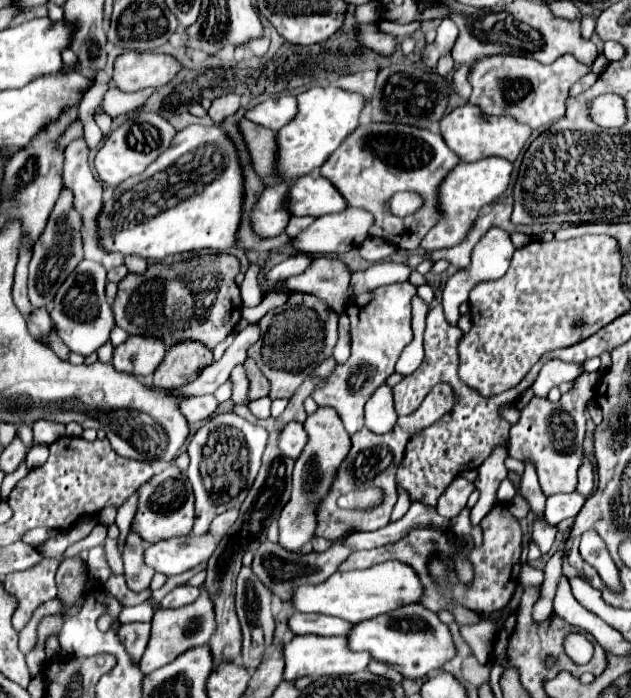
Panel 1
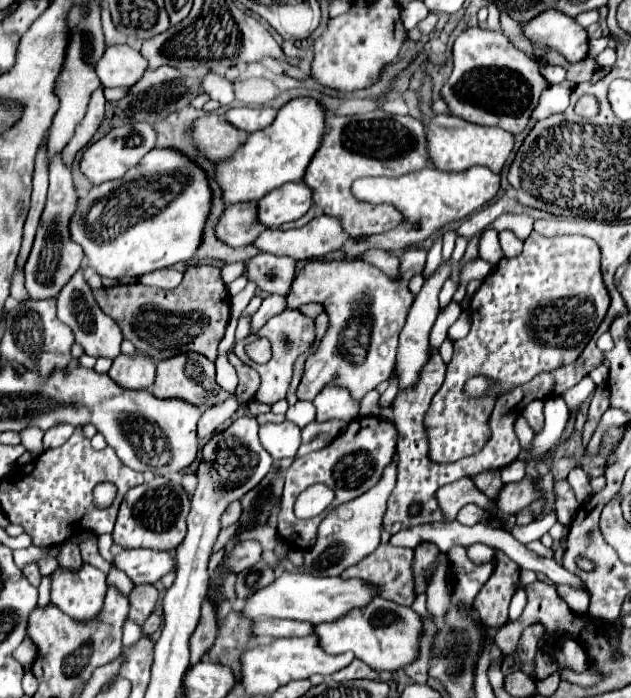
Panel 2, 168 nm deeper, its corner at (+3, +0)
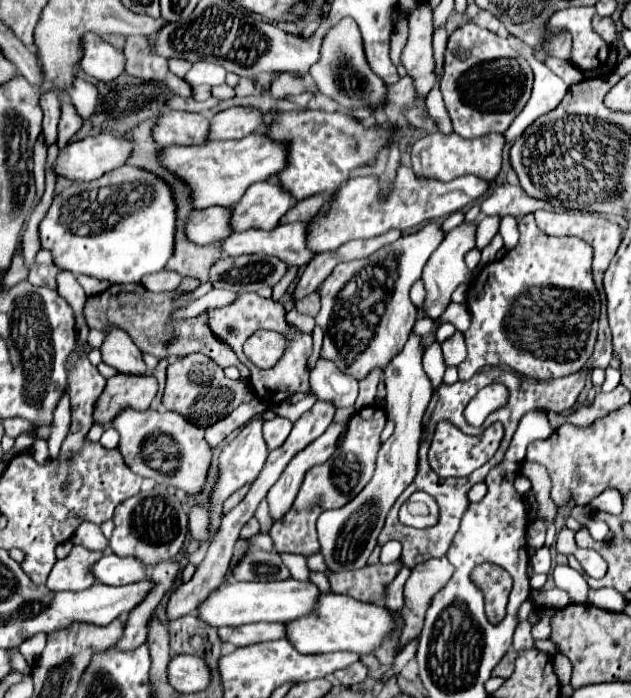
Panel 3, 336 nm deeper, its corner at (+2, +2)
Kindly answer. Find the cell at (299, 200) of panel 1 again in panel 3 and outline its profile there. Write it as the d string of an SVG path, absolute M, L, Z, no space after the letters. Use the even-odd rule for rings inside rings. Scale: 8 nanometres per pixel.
M276 180L252 184L242 200L232 208L232 228L234 232L244 232L250 228L270 230L276 228L280 218L294 208L296 200L284 190Z

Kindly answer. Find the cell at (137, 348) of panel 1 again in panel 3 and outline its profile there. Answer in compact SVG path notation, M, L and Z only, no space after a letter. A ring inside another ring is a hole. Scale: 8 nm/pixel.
M118 372L112 376L102 392L102 396L96 402L94 420L102 424L110 424L110 420L122 410L122 408L136 408L146 410L152 402L152 398L158 392L158 382L154 376L126 376Z

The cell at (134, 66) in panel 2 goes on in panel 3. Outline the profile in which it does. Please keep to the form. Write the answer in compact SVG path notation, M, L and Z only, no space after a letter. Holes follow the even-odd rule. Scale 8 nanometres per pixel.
M86 34L82 44L84 44L84 56L80 60L80 68L90 78L100 82L112 82L120 74L124 74L126 66L124 50L114 48L112 44L94 34Z

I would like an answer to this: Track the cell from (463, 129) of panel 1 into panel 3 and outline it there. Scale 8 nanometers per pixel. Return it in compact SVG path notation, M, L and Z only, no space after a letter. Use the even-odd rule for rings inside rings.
M438 130L434 134L426 134L424 138L416 140L416 144L412 146L412 170L416 172L416 176L436 178L442 182L450 182L464 174L474 174L484 180L494 180L502 166L504 146L506 146L506 138L494 132L474 138L474 140L466 140L454 132L444 134Z

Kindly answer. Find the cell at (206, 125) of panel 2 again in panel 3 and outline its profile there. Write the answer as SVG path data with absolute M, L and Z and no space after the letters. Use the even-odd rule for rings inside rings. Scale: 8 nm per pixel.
M168 110L160 116L158 126L154 128L154 140L164 148L174 144L206 144L210 140L210 122L202 114Z

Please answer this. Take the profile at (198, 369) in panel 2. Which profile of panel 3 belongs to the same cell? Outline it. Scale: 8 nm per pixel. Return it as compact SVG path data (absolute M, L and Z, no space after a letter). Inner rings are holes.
M194 354L194 356L182 356L176 358L168 364L166 372L166 388L162 396L162 406L166 410L174 410L182 414L186 420L198 424L198 426L208 426L214 420L220 420L228 416L234 408L238 408L244 402L250 402L254 398L252 386L248 382L234 382L224 376L222 368L214 364L208 356Z

